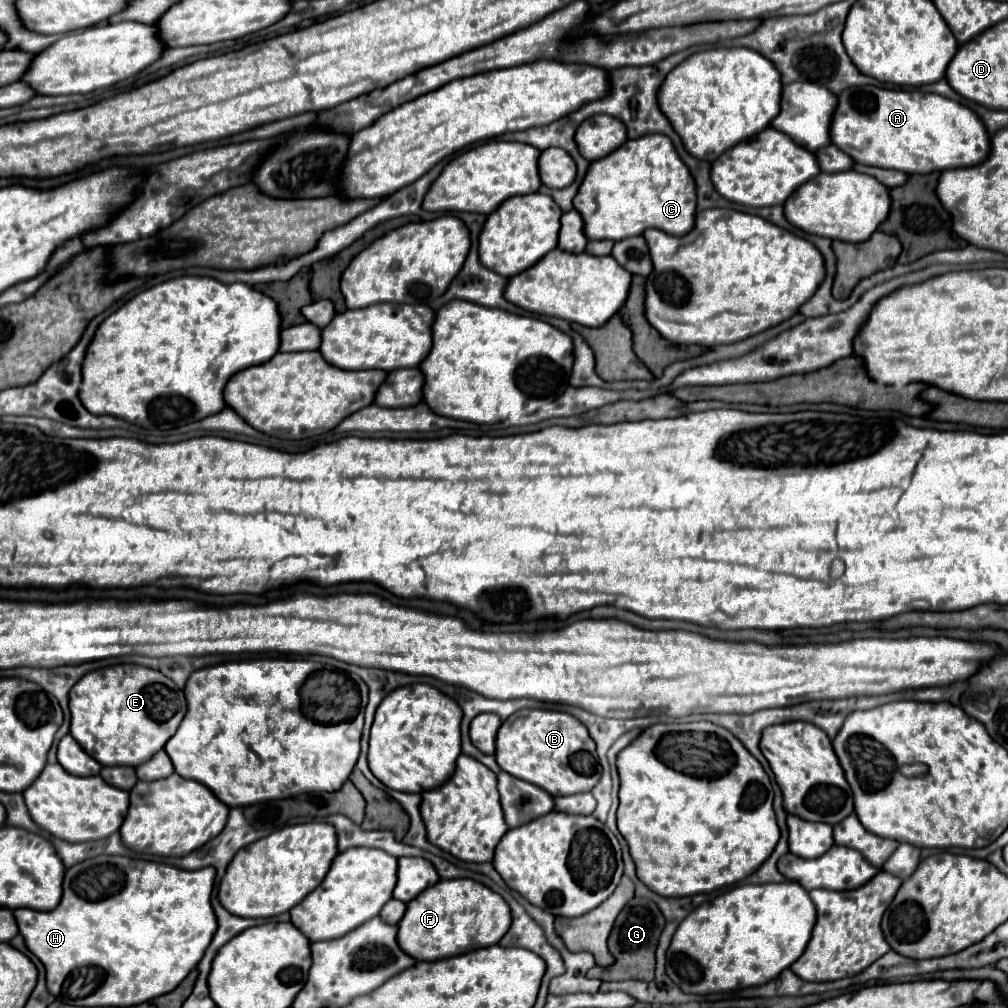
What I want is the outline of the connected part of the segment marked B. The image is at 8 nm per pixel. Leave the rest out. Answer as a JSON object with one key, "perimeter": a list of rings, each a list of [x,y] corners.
{"perimeter":[[[523,709],[511,715],[497,733],[495,759],[505,773],[545,789],[551,797],[591,791],[601,777],[595,743],[587,727],[563,711]]]}

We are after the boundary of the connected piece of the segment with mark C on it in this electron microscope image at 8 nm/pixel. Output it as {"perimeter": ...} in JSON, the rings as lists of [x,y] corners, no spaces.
{"perimeter":[[[667,135],[629,139],[611,155],[591,163],[587,173],[573,203],[583,217],[587,239],[621,241],[643,235],[651,227],[681,237],[693,229],[697,207],[695,179]]]}

